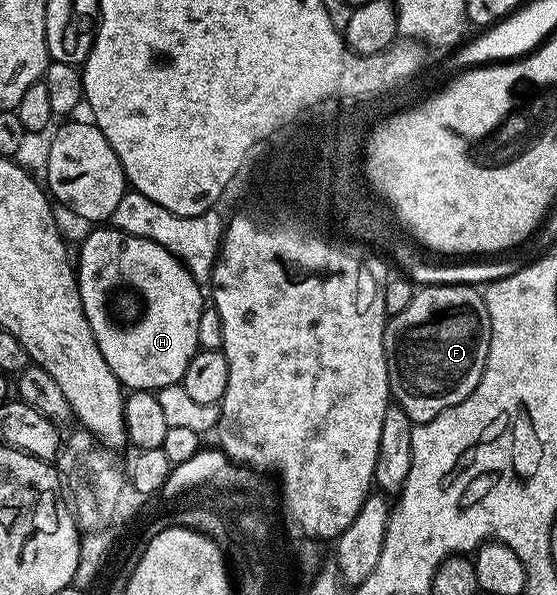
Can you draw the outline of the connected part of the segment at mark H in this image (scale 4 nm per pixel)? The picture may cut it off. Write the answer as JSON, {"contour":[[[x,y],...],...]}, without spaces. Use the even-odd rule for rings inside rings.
{"contour":[[[114,228],[92,230],[95,231],[79,246],[77,277],[81,304],[85,308],[89,328],[93,328],[97,348],[101,348],[101,356],[105,356],[105,364],[113,368],[117,380],[128,391],[157,392],[166,386],[182,383],[189,360],[193,360],[200,349],[198,325],[205,307],[204,291],[183,263],[161,244],[149,239],[126,237]]]}

